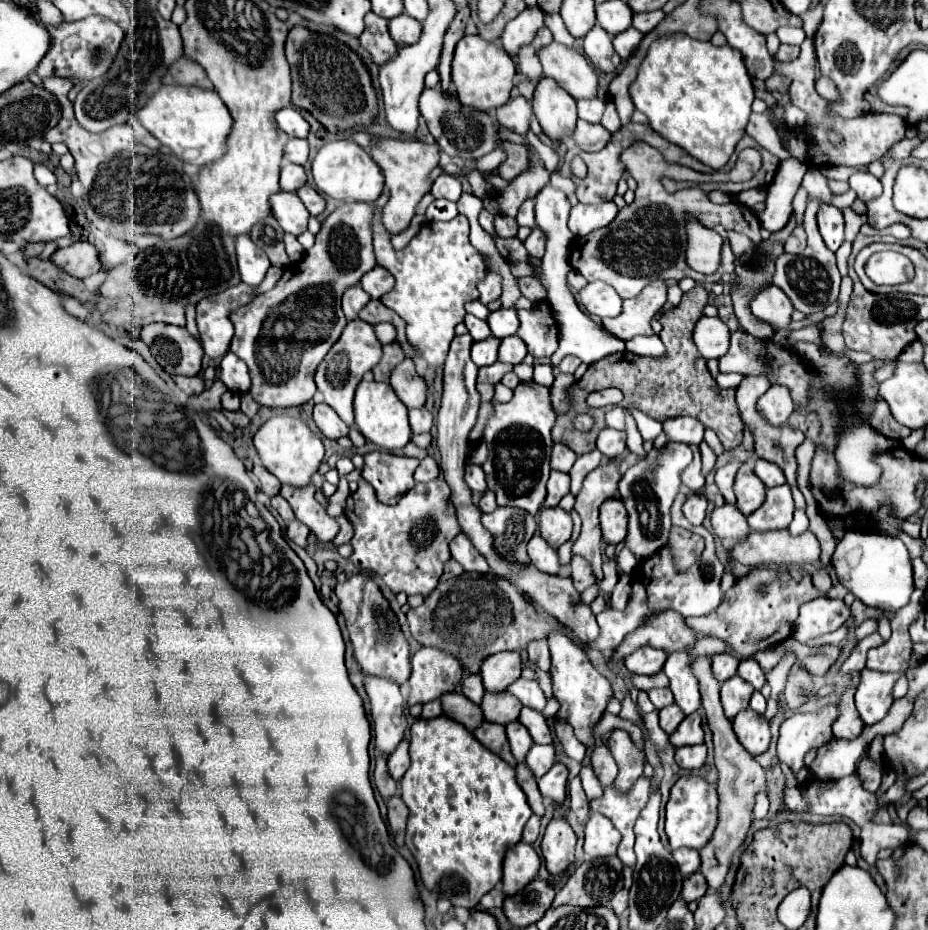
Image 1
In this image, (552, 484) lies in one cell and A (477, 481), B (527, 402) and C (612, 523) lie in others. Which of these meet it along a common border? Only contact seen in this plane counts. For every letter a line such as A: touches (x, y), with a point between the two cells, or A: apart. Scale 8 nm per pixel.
A: apart
B: touches (546, 488)
C: apart

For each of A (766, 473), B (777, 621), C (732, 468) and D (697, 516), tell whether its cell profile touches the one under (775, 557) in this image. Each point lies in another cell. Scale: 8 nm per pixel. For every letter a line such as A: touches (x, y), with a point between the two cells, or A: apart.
A: apart
B: touches (776, 567)
C: apart
D: apart

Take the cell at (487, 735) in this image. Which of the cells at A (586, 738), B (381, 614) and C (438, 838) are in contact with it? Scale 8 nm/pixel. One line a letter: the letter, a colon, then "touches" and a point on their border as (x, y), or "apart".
A: apart
B: apart
C: touches (491, 751)

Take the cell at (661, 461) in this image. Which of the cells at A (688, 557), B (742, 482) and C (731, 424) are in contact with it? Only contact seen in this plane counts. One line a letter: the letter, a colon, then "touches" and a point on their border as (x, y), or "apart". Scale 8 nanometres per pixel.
A: touches (668, 535)
B: apart
C: apart

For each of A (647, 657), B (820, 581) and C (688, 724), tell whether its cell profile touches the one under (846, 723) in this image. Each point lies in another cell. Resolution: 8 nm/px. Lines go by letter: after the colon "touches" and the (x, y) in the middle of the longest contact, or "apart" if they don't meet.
A: apart
B: apart
C: apart

